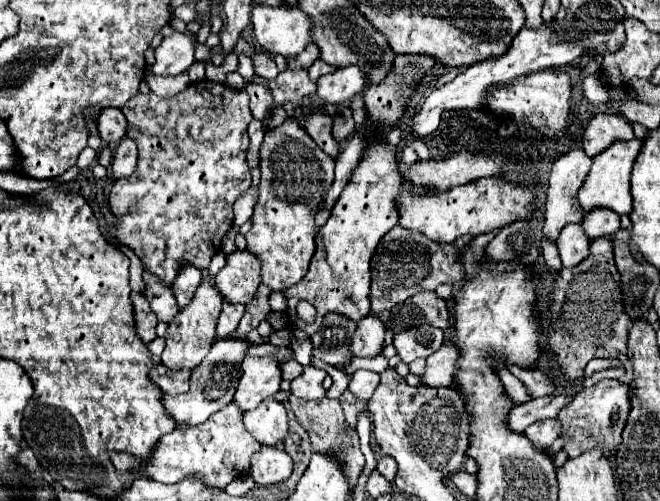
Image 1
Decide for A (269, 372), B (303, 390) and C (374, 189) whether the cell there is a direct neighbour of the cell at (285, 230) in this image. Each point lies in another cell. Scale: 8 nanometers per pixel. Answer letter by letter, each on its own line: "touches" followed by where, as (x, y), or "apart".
A: apart
B: apart
C: touches (309, 263)

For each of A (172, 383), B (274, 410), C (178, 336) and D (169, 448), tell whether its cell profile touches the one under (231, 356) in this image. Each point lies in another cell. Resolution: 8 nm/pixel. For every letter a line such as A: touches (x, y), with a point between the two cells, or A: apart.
A: touches (182, 392)
B: apart
C: touches (205, 355)
D: touches (207, 419)

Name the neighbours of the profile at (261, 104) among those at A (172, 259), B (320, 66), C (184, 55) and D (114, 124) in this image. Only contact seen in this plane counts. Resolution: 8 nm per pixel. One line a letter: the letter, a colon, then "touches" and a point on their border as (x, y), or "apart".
A: touches (248, 102)
B: apart
C: apart
D: apart

